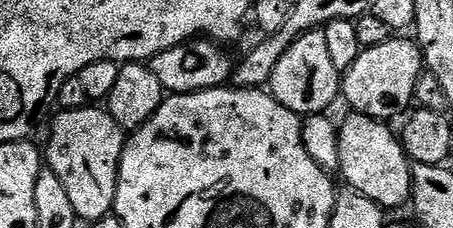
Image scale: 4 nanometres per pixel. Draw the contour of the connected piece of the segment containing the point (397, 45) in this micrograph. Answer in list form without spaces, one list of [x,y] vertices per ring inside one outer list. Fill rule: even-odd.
[[[391,38],[374,48],[366,48],[361,51],[355,66],[351,66],[349,71],[343,76],[343,100],[350,104],[352,111],[357,114],[372,116],[375,120],[392,121],[392,116],[397,116],[410,103],[415,100],[417,83],[423,74],[423,61],[421,50],[416,43],[409,38]]]

